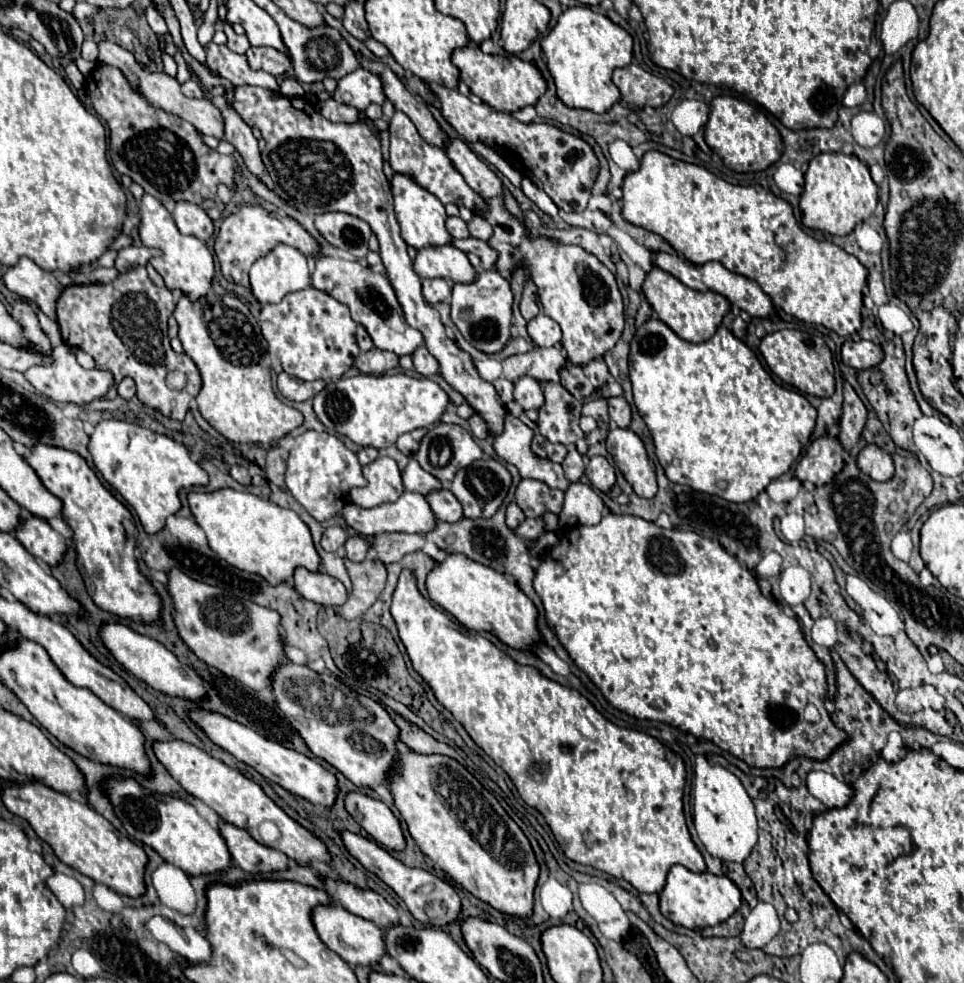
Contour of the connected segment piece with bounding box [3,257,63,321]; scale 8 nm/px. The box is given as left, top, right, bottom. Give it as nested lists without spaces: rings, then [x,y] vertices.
[[[23,257],[17,265],[7,267],[3,281],[17,297],[35,303],[49,319],[57,319],[57,299],[63,287],[53,273],[43,271],[31,259]]]

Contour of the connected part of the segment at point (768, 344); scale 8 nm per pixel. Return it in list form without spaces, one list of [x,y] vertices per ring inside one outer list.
[[[783,329],[761,339],[759,351],[767,363],[767,367],[787,385],[795,387],[803,395],[817,395],[817,397],[831,397],[835,393],[835,379],[833,379],[833,355],[827,347],[825,339],[813,333],[797,331],[797,329]]]

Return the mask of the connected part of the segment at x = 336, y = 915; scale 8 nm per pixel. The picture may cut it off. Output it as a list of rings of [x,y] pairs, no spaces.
[[[335,903],[317,905],[311,911],[311,921],[313,921],[313,927],[315,927],[319,939],[351,965],[373,965],[385,955],[383,931],[377,925],[373,925],[371,921],[365,921],[363,917],[349,913],[341,905],[335,905]]]

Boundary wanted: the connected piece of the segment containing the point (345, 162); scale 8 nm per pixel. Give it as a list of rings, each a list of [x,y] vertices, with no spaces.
[[[237,87],[233,109],[241,113],[241,119],[249,127],[257,127],[261,131],[267,143],[261,153],[263,163],[273,181],[273,191],[281,199],[303,213],[317,215],[327,211],[343,211],[357,215],[371,225],[381,243],[379,255],[403,307],[405,321],[423,333],[425,347],[439,361],[443,379],[465,397],[477,415],[481,415],[481,419],[487,423],[489,435],[495,437],[501,433],[507,413],[501,397],[497,397],[495,387],[481,379],[477,369],[473,369],[471,355],[447,337],[439,313],[425,303],[421,295],[421,279],[413,271],[413,263],[407,255],[407,243],[399,233],[391,190],[383,175],[381,143],[375,133],[365,123],[331,123],[319,111],[307,111],[305,97],[273,99],[269,91],[261,87]]]

